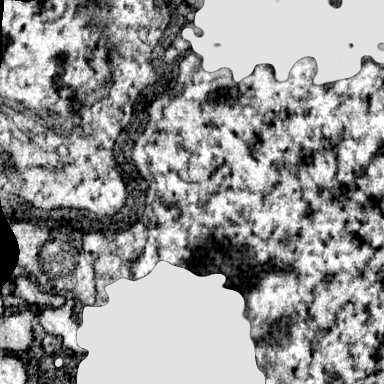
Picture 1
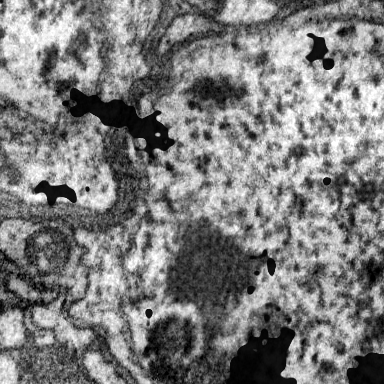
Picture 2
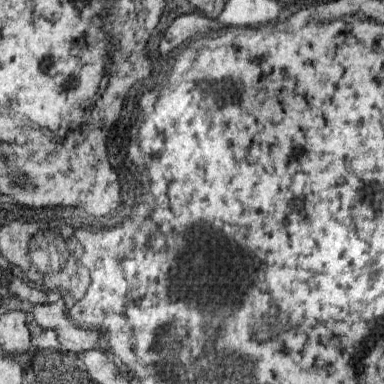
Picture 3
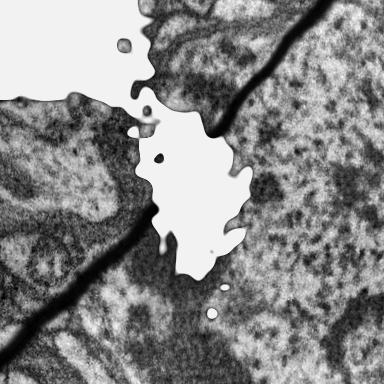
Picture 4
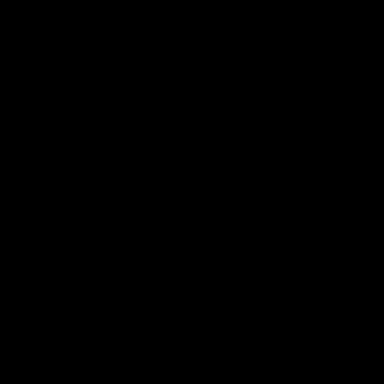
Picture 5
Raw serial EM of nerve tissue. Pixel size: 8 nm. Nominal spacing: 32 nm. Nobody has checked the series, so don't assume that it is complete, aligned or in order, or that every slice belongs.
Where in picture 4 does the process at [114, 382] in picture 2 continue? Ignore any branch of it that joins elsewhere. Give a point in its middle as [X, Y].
[71, 348]

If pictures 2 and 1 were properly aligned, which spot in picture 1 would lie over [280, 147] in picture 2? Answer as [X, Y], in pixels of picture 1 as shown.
[291, 155]

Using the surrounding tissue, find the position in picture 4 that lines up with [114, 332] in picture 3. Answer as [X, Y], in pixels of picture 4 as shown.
[81, 311]

